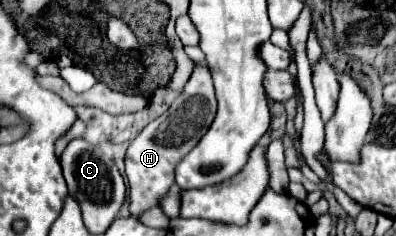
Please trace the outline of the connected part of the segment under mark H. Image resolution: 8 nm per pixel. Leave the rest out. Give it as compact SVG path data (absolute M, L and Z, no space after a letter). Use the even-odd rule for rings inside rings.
M194 67L188 85L172 107L154 119L144 131L130 143L126 151L126 175L130 183L130 215L140 217L144 211L158 207L174 185L174 167L184 159L188 151L196 147L200 137L210 129L216 117L216 95L210 71L204 67Z

